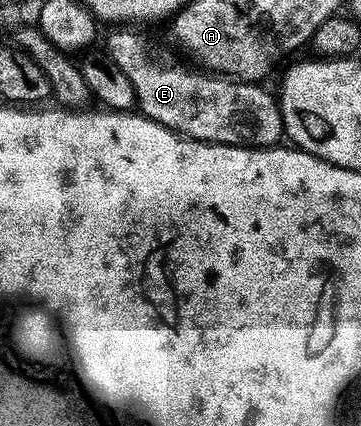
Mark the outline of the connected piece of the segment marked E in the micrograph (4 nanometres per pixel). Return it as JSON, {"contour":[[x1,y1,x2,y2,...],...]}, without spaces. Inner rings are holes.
{"contour":[[114,30,110,37,106,40,106,48,110,51,109,63,121,75,125,76,135,90,135,98,137,100,136,108,143,116,147,116,149,120,154,120,157,124,163,124,165,128,170,128,173,132,183,136,189,136,191,140,204,140,207,144,239,144,242,148,273,148,279,143,278,139,283,139,284,129,282,127,282,110,279,101,273,96,264,94,261,90,261,83,243,82,237,78,212,78,211,73,206,70,199,70,197,67,189,66,185,68,182,64,166,64,166,60,162,56,150,56,150,52,146,49,146,40,138,33,138,30]]}

